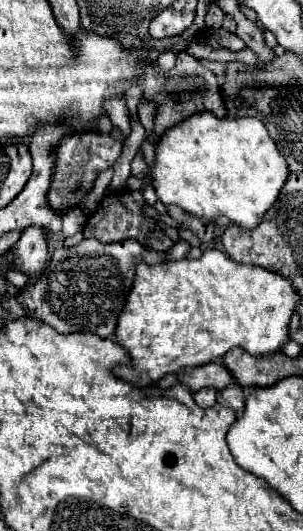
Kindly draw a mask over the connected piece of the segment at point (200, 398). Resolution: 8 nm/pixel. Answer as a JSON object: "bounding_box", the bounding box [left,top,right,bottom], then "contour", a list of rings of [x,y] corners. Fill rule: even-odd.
{"bounding_box":[194,388,216,408],"contour":[[[202,388],[198,392],[194,392],[194,400],[200,408],[210,408],[216,404],[216,390],[214,388]]]}

